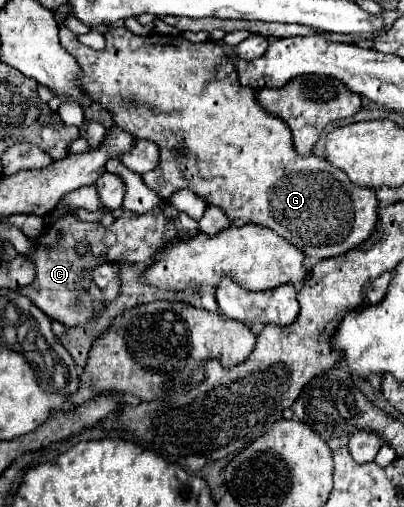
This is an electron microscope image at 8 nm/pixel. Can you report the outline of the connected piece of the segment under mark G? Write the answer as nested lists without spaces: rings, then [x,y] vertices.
[[[60,26],[62,48],[72,54],[82,68],[82,92],[104,110],[110,110],[120,128],[158,144],[160,162],[152,172],[142,174],[142,180],[160,194],[162,200],[168,200],[178,188],[190,188],[200,198],[206,198],[208,206],[218,206],[236,224],[256,222],[268,226],[280,232],[288,242],[298,244],[306,256],[318,260],[346,254],[346,250],[360,246],[374,234],[374,226],[378,224],[378,198],[374,190],[352,184],[348,176],[326,158],[316,154],[300,156],[294,150],[286,122],[268,114],[260,106],[254,90],[240,86],[234,66],[222,56],[222,46],[210,40],[192,44],[182,36],[136,36],[124,26],[110,28],[104,38],[106,48],[92,50],[78,42],[74,32]]]

